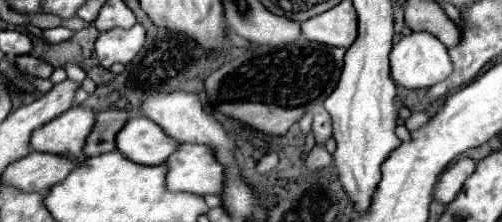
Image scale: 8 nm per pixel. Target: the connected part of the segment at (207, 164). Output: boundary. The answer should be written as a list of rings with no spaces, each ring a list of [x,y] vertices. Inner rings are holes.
[[[181,144],[167,160],[167,188],[173,192],[193,192],[199,196],[221,194],[225,168],[203,144]]]

